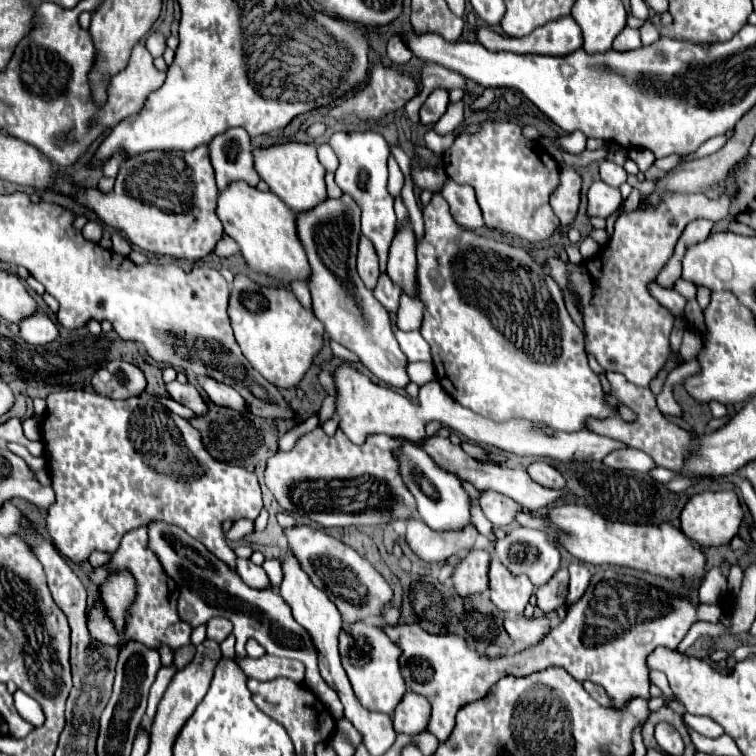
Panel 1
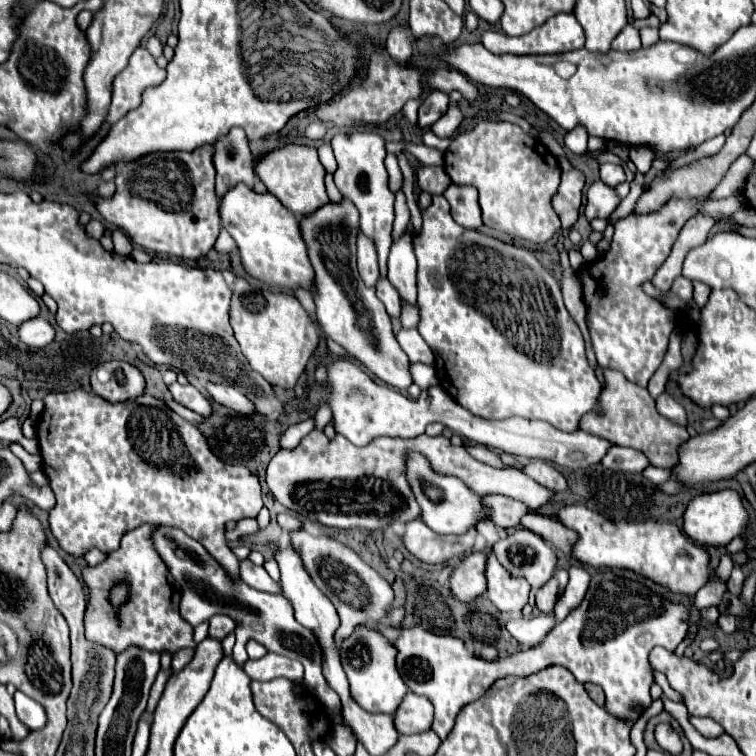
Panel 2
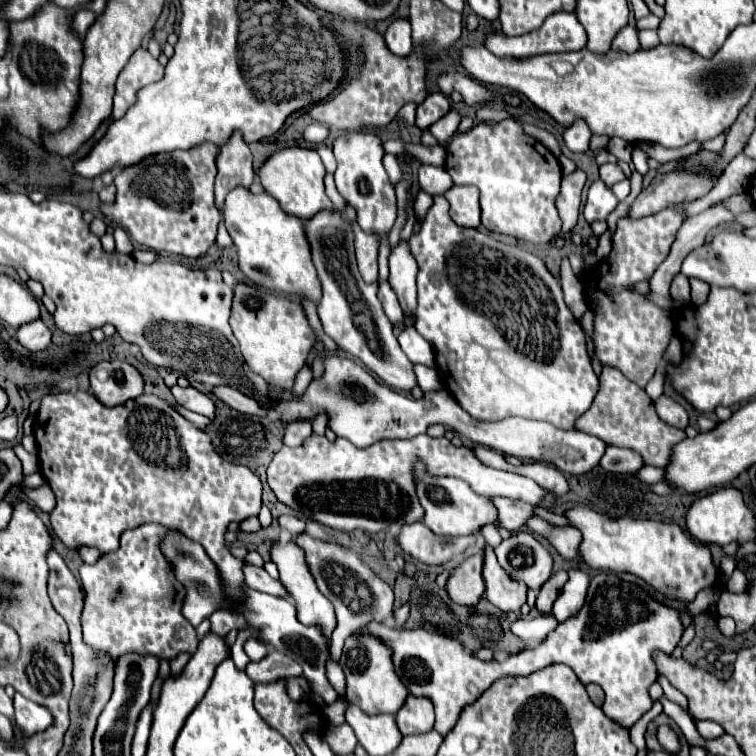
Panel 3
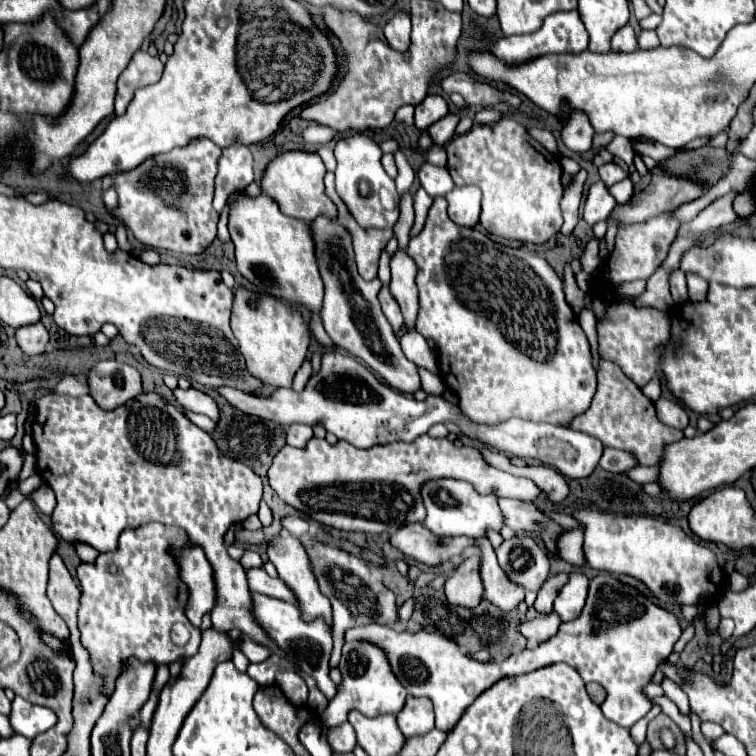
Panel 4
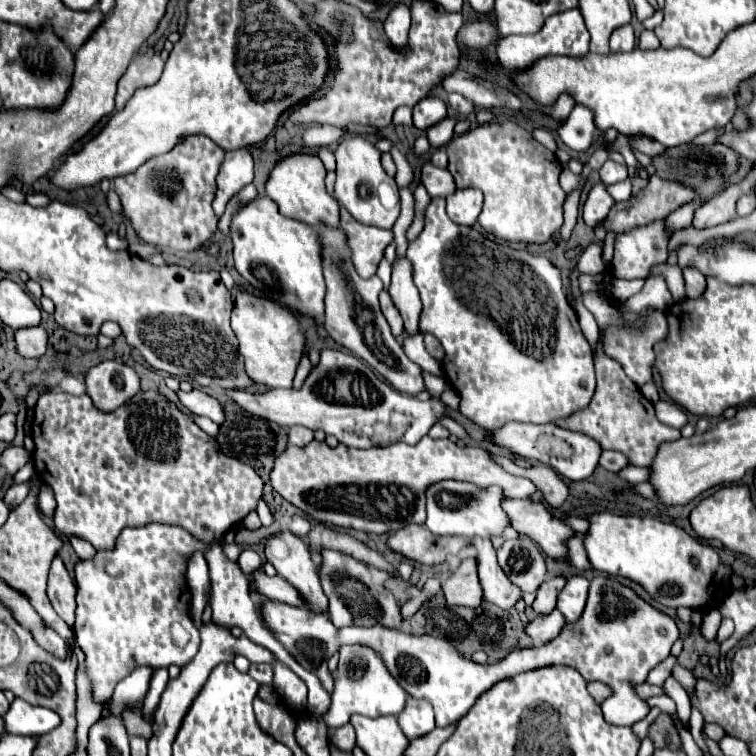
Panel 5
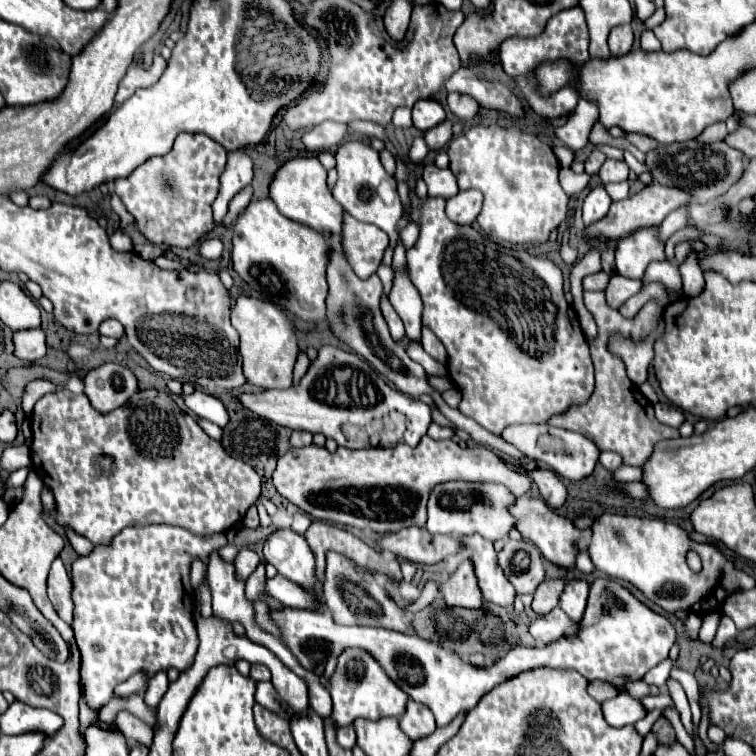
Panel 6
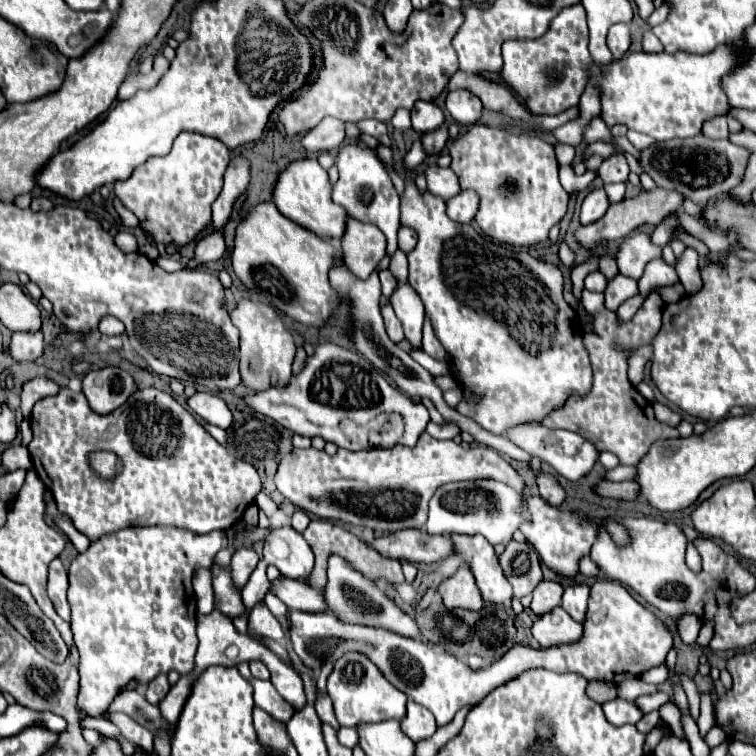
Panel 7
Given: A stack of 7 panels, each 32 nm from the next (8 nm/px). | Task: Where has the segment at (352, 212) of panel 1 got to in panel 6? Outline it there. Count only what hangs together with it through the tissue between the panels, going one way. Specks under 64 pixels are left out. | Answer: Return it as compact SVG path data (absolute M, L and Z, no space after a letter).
M328 236L328 242L332 244L330 264L328 264L328 270L326 270L328 286L330 286L330 296L328 296L328 320L330 320L330 324L332 324L334 334L336 334L340 340L344 340L356 354L364 356L380 374L388 376L388 380L394 382L394 386L396 386L400 392L404 392L404 394L408 394L408 396L414 396L414 398L416 398L416 396L422 396L422 394L432 396L432 400L434 400L434 404L440 408L440 412L442 412L448 420L452 420L460 430L468 432L468 434L472 436L474 442L484 444L484 446L488 446L488 448L494 448L494 450L498 450L502 456L510 456L510 458L520 460L520 462L528 460L528 456L522 454L516 446L512 446L512 444L508 444L504 438L500 438L500 436L496 436L496 434L484 430L480 424L472 422L470 418L464 418L458 410L452 410L452 408L442 400L440 392L438 392L434 386L430 386L426 370L424 370L418 362L414 362L398 342L394 342L394 340L390 338L388 326L386 326L386 322L384 322L384 318L382 318L382 314L380 314L380 296L382 296L382 282L380 282L380 278L378 278L378 276L370 276L368 280L360 280L360 278L352 272L352 268L348 266L348 262L346 262L346 256L344 256L342 244L340 244L340 236Z

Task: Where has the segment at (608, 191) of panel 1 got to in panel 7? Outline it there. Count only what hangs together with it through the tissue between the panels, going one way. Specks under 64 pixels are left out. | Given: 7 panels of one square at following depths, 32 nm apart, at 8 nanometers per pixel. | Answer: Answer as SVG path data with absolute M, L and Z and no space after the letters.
M602 188L598 190L592 190L584 202L582 202L582 208L580 208L580 224L586 226L586 224L592 224L596 220L600 220L606 210L608 210L608 198L606 198L606 192Z

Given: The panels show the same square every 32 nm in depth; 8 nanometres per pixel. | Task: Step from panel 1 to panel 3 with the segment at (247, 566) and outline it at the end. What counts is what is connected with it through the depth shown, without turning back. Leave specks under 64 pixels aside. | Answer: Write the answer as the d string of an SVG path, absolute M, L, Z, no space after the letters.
M244 566L244 578L246 578L246 586L252 588L252 590L266 592L266 594L280 596L280 598L288 598L288 592L286 592L284 584L280 584L280 580L270 578L264 568Z

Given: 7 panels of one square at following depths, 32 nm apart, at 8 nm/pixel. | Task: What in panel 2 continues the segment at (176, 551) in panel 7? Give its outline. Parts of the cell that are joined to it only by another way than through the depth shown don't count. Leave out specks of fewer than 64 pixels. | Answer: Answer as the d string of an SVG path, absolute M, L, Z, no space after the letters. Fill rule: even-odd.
M142 524L134 530L128 530L122 536L120 548L110 552L104 562L82 568L82 580L90 590L90 600L84 612L86 640L110 648L114 654L120 654L132 646L156 654L166 652L170 656L182 648L196 648L194 628L180 616L182 590L168 576L168 566L154 548L152 534L156 528L156 524ZM120 582L126 582L128 598L114 606L110 604L108 596L110 590Z

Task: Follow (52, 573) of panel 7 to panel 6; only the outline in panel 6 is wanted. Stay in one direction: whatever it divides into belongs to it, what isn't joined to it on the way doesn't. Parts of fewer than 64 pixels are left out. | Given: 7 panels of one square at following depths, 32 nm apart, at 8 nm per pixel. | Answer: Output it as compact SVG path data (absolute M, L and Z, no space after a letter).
M60 558L52 562L48 576L48 598L54 604L54 610L70 624L72 622L72 600L70 600L70 578Z

